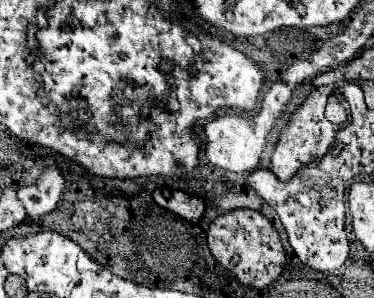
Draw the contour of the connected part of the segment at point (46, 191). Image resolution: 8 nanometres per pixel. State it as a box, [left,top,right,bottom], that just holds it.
[17,169,64,221]

